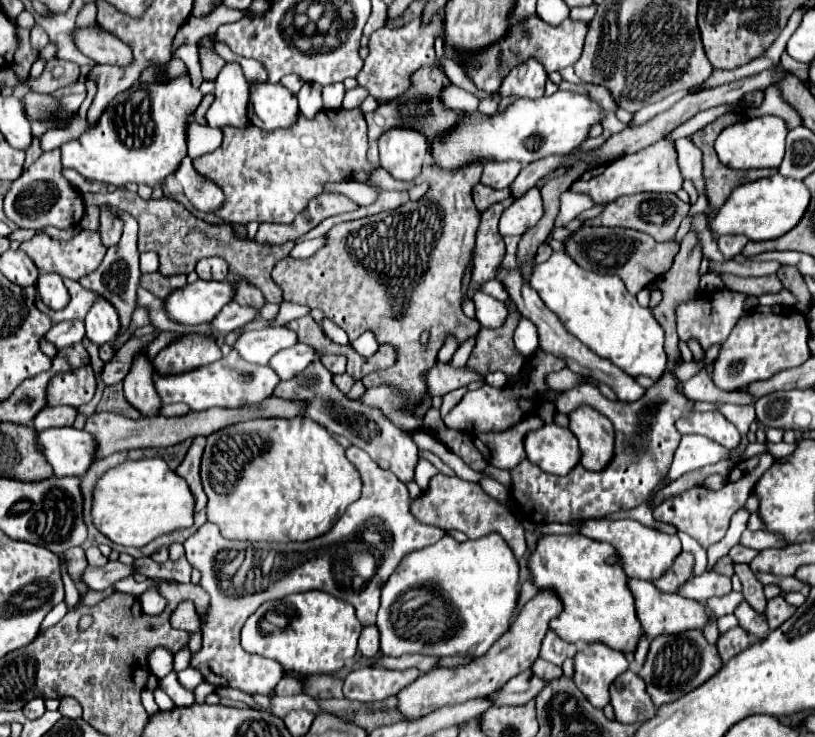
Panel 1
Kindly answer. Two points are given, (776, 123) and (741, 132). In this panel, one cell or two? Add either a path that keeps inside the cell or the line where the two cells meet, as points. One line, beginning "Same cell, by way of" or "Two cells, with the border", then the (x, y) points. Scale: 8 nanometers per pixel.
Same cell, by way of (758, 127)

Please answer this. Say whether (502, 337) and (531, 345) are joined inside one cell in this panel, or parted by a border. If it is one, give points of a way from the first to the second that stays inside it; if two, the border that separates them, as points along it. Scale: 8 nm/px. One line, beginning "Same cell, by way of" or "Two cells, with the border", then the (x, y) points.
Two cells, with the border (523, 316), (516, 327), (513, 340), (516, 349), (525, 358)

